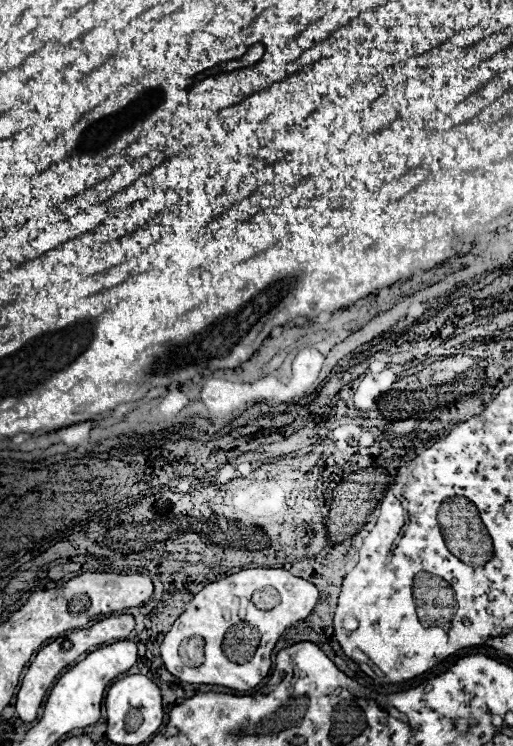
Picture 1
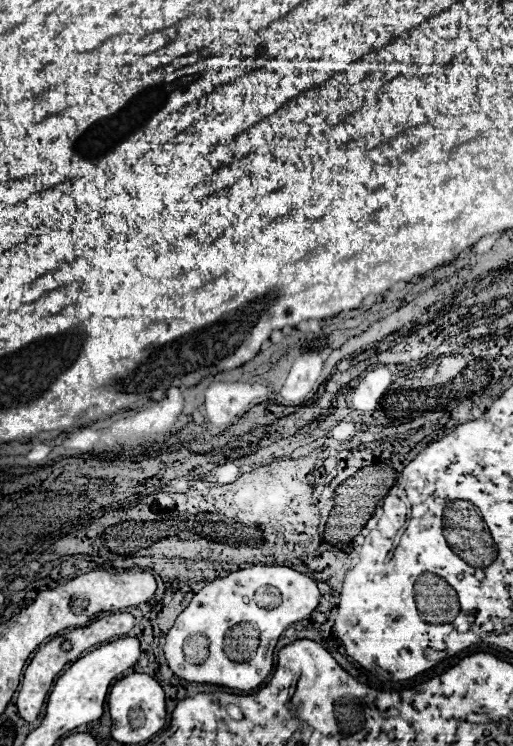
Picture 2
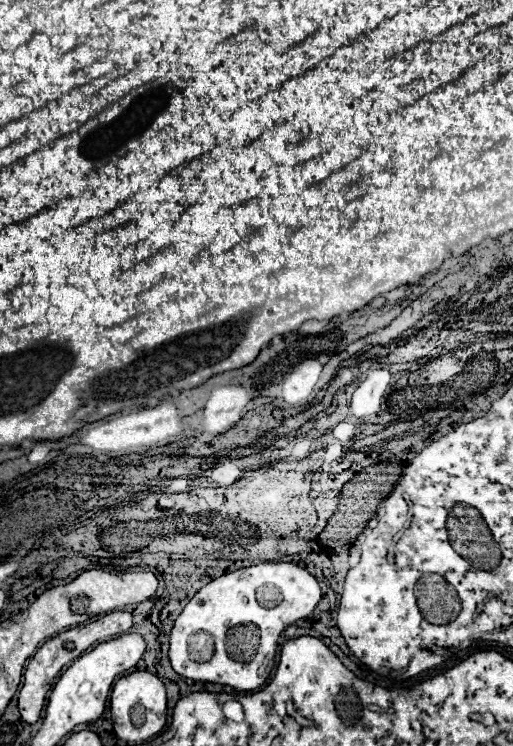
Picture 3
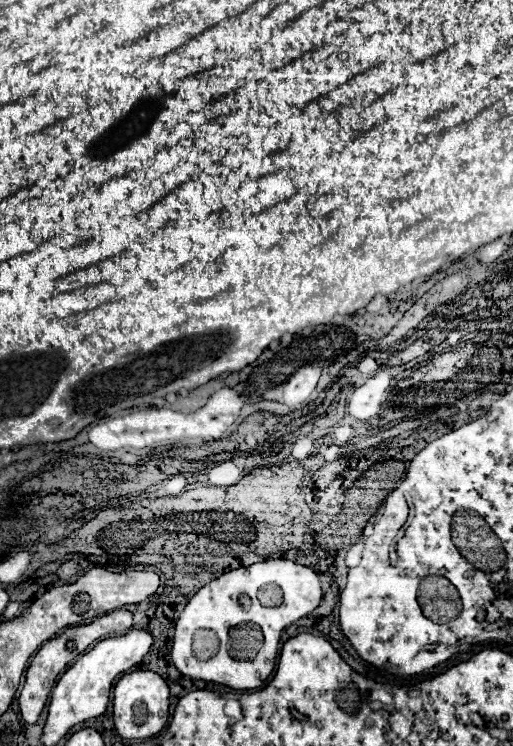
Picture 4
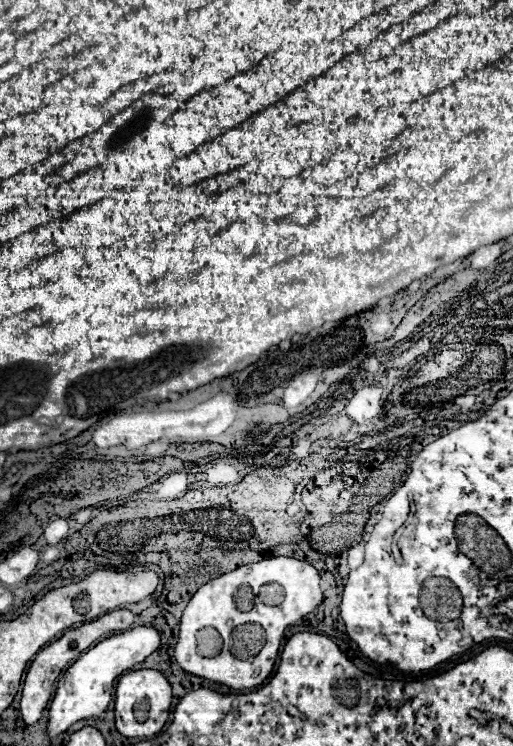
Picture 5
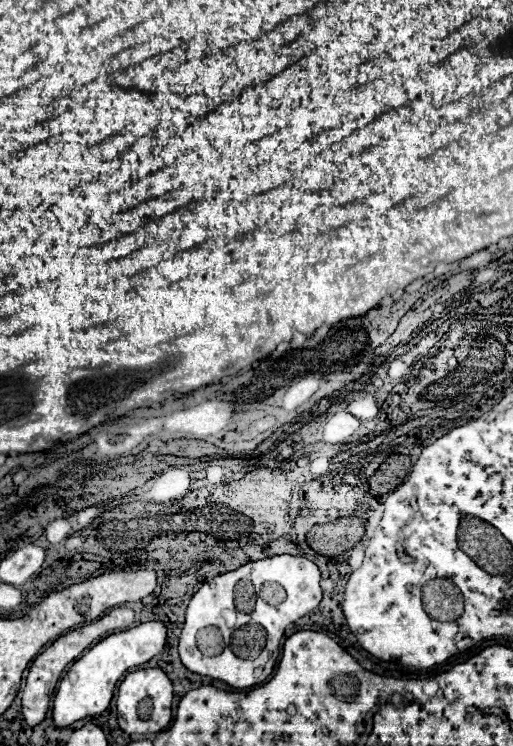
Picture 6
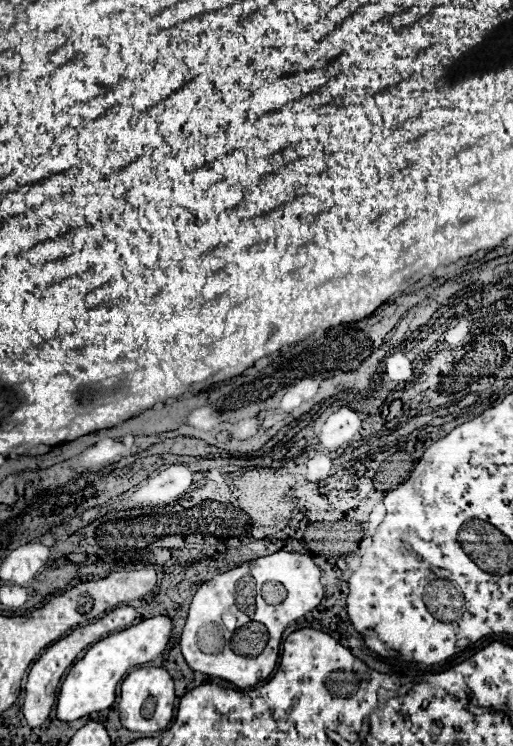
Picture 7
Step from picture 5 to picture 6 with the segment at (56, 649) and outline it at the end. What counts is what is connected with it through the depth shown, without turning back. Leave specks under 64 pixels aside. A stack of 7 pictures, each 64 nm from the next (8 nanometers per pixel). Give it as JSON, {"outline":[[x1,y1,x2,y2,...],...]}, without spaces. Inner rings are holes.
{"outline":[[116,608,114,612,106,614,104,618,96,620,96,622,90,622,90,624,84,624,82,628,76,628,64,636,60,636,50,648,46,648,42,654,38,654,30,666,30,672,28,672,28,678,26,678,26,686,24,686,24,694,22,694,22,716,24,720,30,724,30,726,36,726,40,724,44,718,46,718,46,712,50,708,50,702,54,698,54,690,56,690,56,684,60,680,60,674,62,670,80,658,80,654,92,646,94,642,114,634,114,632,124,632,126,628,130,628,134,622,134,610,130,608]]}

